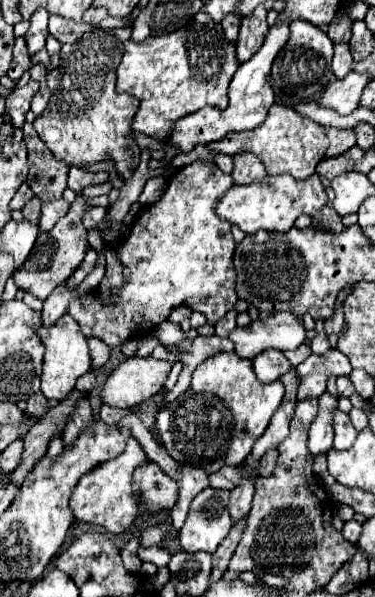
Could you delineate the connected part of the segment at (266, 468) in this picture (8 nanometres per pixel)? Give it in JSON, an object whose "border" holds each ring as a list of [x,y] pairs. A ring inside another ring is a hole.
{"border":[[[269,449],[261,460],[261,467],[259,470],[259,474],[263,477],[268,477],[272,474],[273,469],[277,463],[278,450],[277,449]]]}

